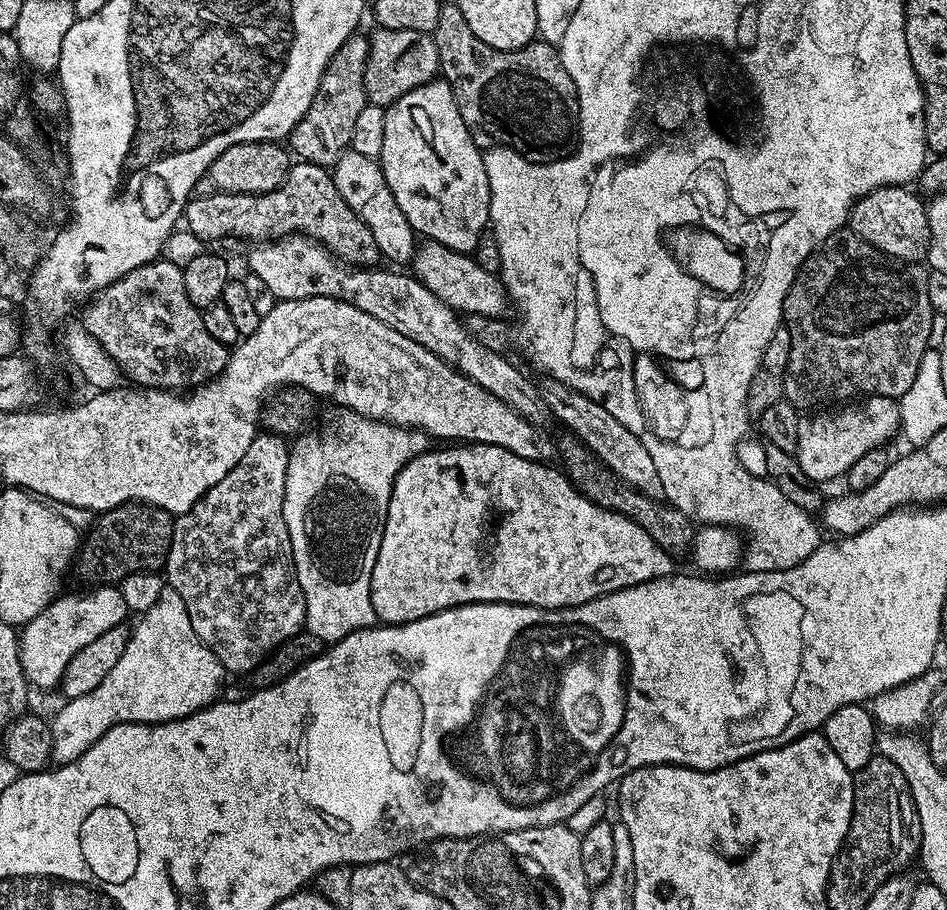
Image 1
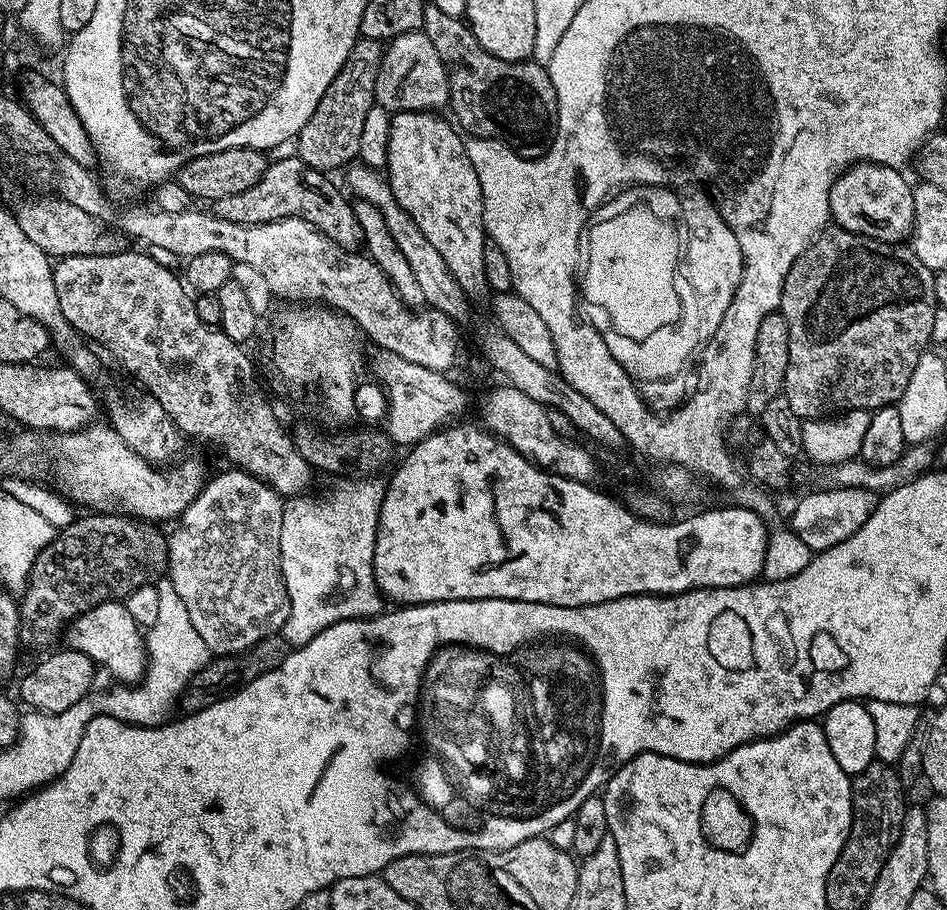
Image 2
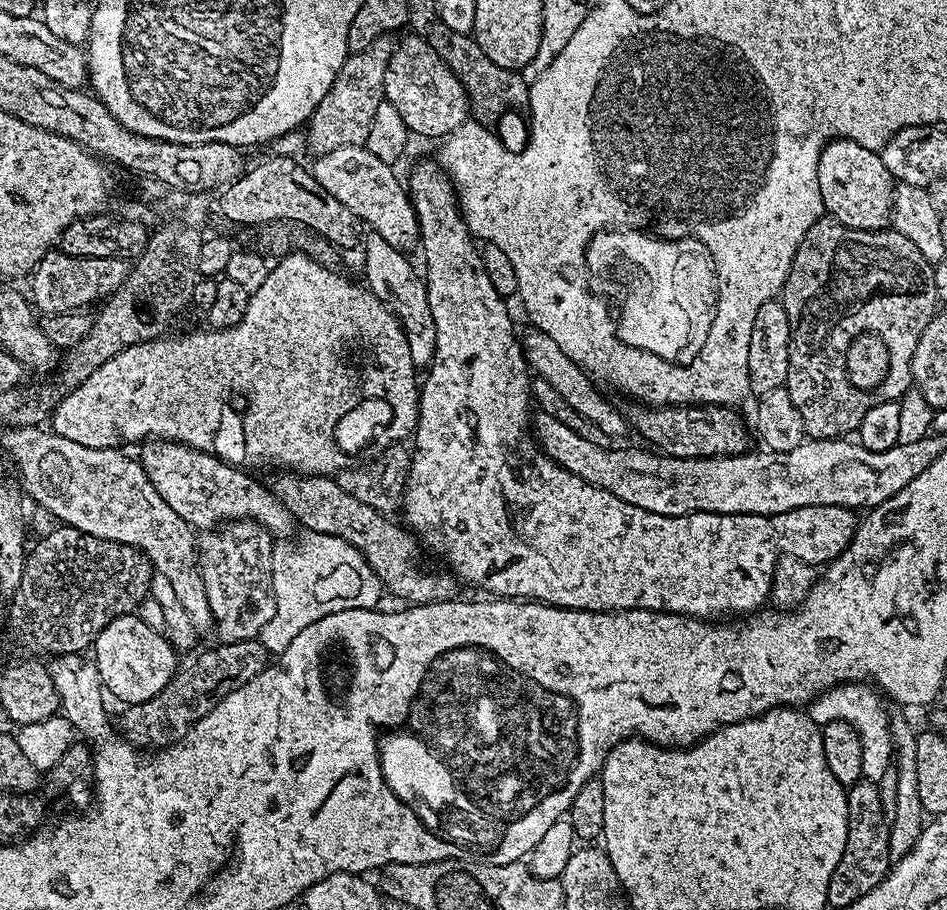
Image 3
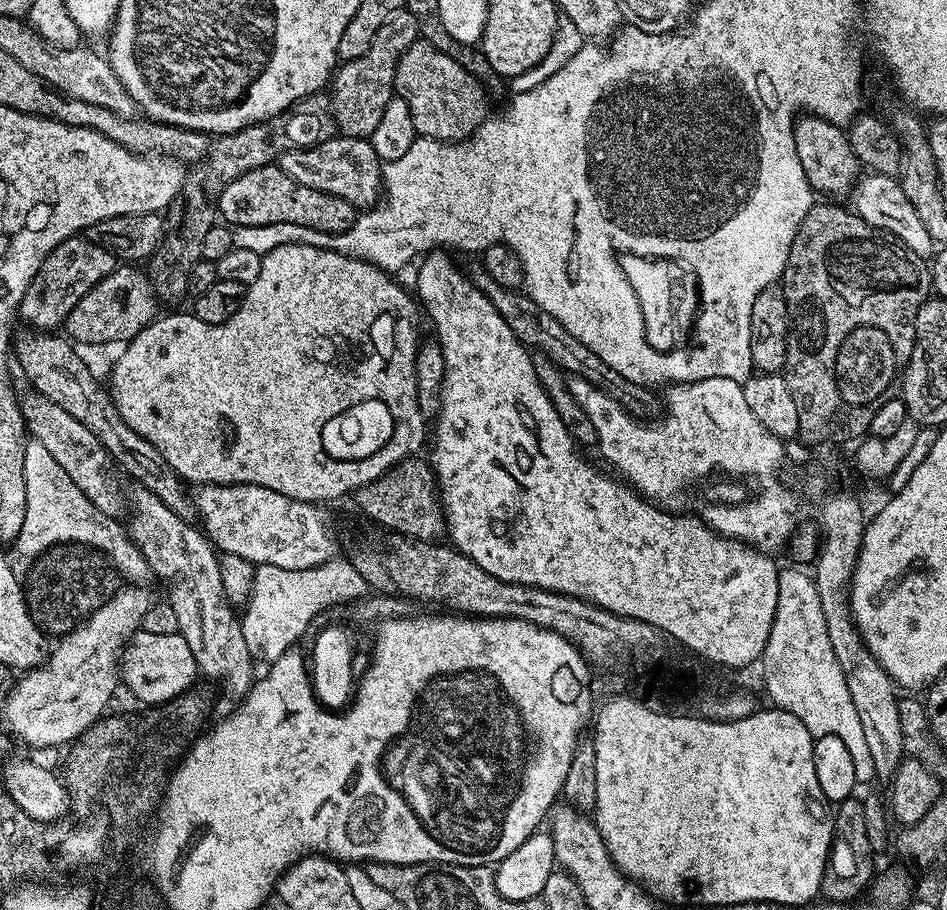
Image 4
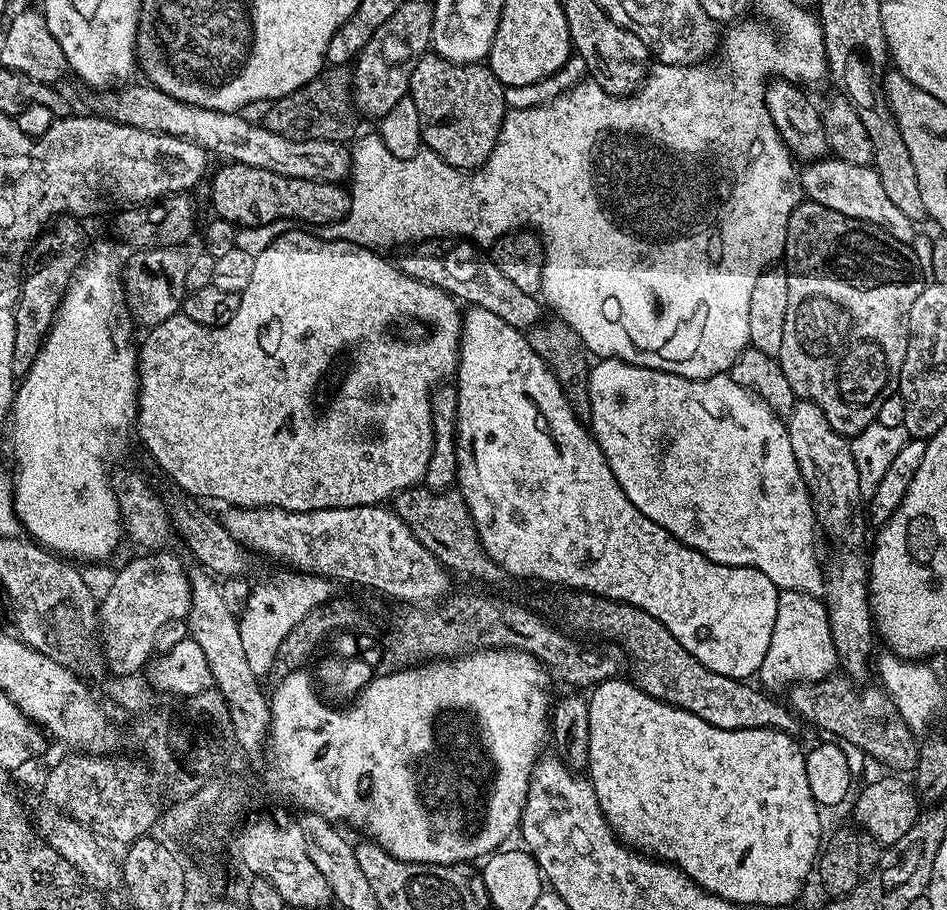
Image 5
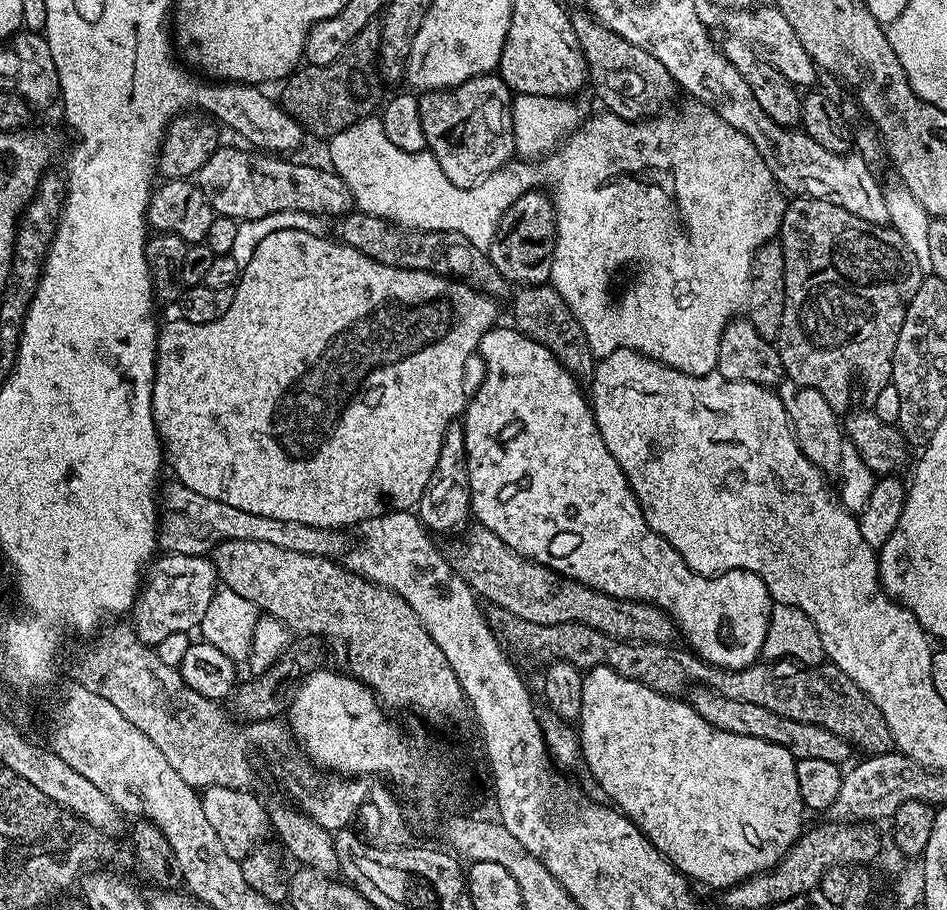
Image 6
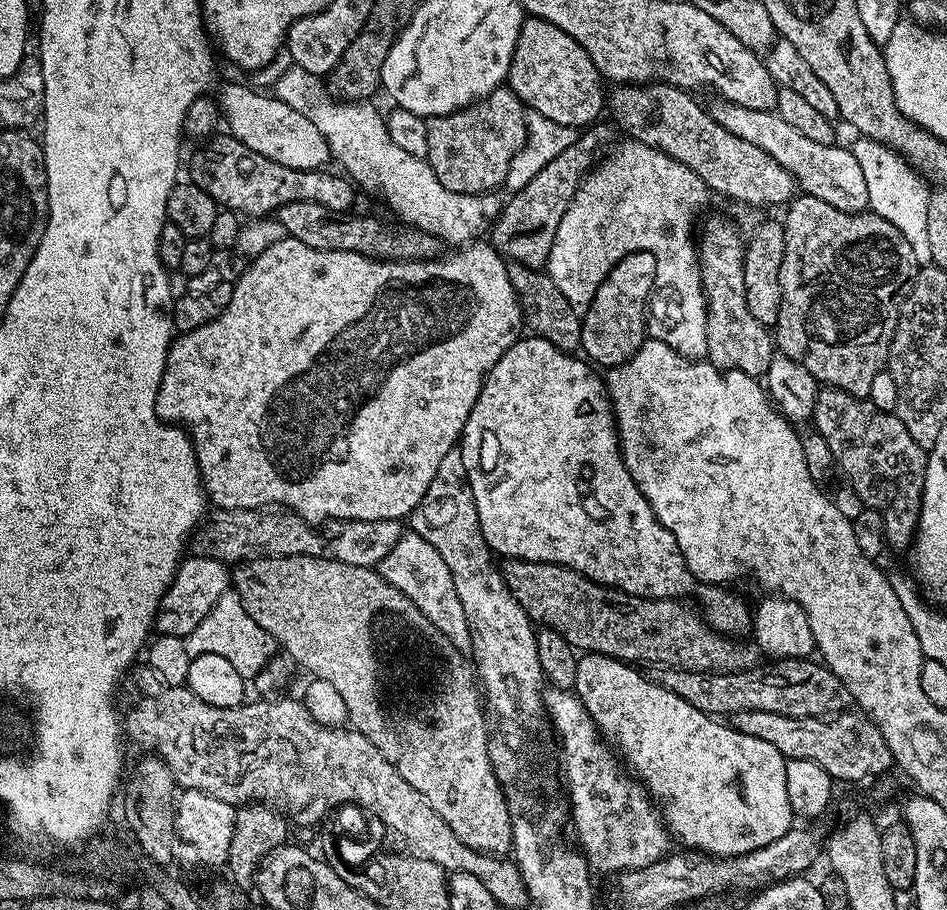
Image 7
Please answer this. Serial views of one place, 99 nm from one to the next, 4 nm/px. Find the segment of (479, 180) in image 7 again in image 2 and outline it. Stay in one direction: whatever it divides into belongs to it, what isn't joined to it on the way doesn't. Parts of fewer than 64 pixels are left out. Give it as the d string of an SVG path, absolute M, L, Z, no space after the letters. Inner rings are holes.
M423 30L408 32L391 41L384 49L383 71L396 72L392 80L396 84L378 82L374 86L376 103L382 105L387 112L399 114L402 112L427 112L440 110L440 107L449 103L448 75L444 69L442 58L438 58L438 50L434 50L434 42Z

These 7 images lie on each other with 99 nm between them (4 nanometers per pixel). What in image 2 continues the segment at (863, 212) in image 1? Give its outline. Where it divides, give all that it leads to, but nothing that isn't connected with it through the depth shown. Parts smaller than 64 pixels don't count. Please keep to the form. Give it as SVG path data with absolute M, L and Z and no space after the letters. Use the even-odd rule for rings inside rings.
M857 162L841 172L830 190L830 216L835 227L878 242L904 244L914 226L913 185L904 174L899 168L867 162Z

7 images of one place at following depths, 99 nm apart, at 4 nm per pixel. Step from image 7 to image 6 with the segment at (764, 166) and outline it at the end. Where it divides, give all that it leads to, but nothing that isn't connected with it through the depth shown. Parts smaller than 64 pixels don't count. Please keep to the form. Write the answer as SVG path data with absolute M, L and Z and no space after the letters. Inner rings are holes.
M573 15L572 25L587 62L589 87L592 86L593 97L598 102L600 100L599 105L626 121L637 122L659 115L676 91L673 76L666 70L666 66L648 51L614 34L591 15L583 15Z

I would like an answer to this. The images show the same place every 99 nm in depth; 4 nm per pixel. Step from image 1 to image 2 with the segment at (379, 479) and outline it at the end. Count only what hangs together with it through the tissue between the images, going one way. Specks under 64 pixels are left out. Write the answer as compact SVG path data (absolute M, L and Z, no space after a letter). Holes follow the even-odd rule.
M340 478L336 485L329 490L328 496L312 496L313 494L301 494L293 496L285 503L282 514L282 538L280 539L280 569L286 586L286 594L290 598L290 618L284 623L282 635L289 645L299 646L310 642L322 630L326 630L332 624L343 620L362 620L366 616L378 616L382 611L382 597L376 586L374 574L374 546L376 545L376 525L380 519L380 503L384 501L383 483L375 484L372 478Z

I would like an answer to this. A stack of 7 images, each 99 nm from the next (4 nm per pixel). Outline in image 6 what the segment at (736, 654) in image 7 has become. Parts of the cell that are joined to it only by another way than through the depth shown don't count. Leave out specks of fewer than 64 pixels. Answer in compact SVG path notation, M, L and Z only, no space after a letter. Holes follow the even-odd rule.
M473 523L467 532L468 536L461 535L456 538L461 540L446 548L446 555L450 567L471 586L481 601L489 600L489 605L510 610L510 614L542 626L585 624L616 640L635 640L638 644L671 645L675 636L677 639L678 629L674 621L653 604L614 598L568 576L561 576L552 568L528 560L506 546L494 530L482 523Z

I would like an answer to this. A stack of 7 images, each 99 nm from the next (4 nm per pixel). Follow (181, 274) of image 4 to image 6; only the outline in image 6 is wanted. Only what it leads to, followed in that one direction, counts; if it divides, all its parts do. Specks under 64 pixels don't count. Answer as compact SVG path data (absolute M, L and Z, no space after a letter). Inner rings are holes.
M371 20L362 30L358 30L358 38L334 58L326 66L297 67L291 76L283 81L278 103L300 123L305 133L330 138L334 134L346 131L354 122L365 120L381 107L380 84L382 77L378 71L380 59L380 22Z

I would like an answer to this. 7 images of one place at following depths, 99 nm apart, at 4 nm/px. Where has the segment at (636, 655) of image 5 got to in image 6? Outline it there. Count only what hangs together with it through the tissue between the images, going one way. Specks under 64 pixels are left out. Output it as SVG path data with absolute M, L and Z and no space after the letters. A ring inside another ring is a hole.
M693 687L687 693L686 700L703 720L710 722L710 726L726 730L730 734L742 734L746 738L762 738L766 742L774 742L774 746L790 750L795 760L822 758L826 762L843 765L848 752L850 753L848 741L822 726L814 726L810 722L794 722L794 718L782 718L782 714L774 714L763 706L754 706L754 702L726 698L712 688Z

